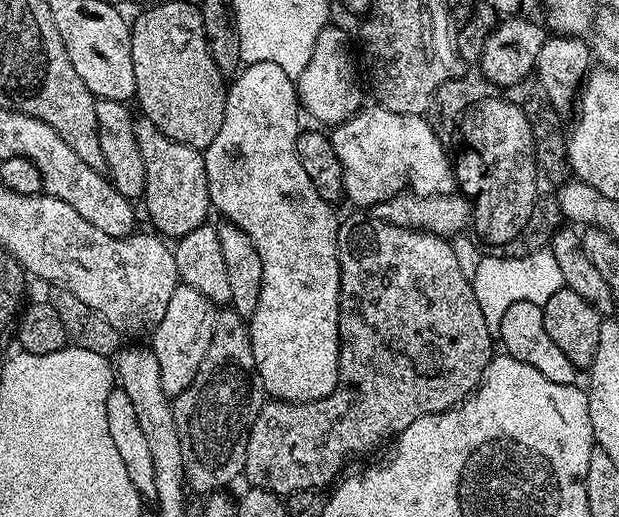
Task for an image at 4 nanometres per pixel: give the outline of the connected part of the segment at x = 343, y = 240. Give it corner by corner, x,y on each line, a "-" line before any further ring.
341,220
340,230
338,231
340,378
334,387
334,391
330,391
328,397
323,397
317,401
307,401
296,405
292,401
265,400
264,406
258,411
258,419
254,419
252,430
248,432
243,476
248,477
247,484
249,486
281,495
287,495
294,491
306,491
307,489
327,490
341,476
340,468
347,463
348,457
354,456
355,453
368,453
375,445
382,444
387,437
393,436
392,438
395,438
397,435
403,434
404,429
410,427
410,423
414,423
414,419
448,412
480,386
480,380
484,377
486,367
492,362
494,356
494,350
492,350
494,335
486,327
486,319
482,319
482,307
478,307
478,299
474,299
469,274
466,269
464,273
463,267
460,266
460,257
452,250
452,244
451,240
435,237
432,233
425,233
418,229
403,229
397,225
389,225
387,221

